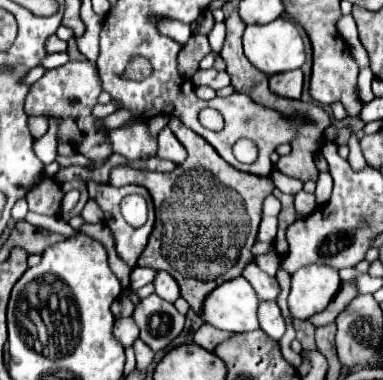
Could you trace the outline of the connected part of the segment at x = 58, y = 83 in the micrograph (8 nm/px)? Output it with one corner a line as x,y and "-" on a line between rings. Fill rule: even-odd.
90,61
66,63
62,67
46,71
46,75
30,87
24,109
28,115
44,115
46,119
58,119
58,129
62,131
56,133
58,141
78,147
80,155
88,159
108,159
112,155
108,133
102,125
98,125
98,117
92,113
92,109
98,103
98,95
100,79
96,65

